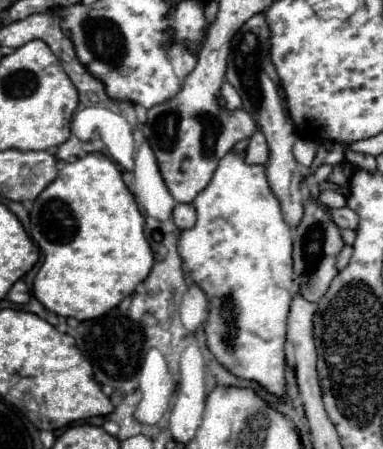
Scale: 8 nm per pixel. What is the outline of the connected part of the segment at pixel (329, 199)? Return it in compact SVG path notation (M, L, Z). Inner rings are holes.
M325 189L325 191L321 191L319 201L321 201L323 205L327 205L327 207L345 207L345 203L347 203L345 197L339 195L339 193L333 191L333 189Z

